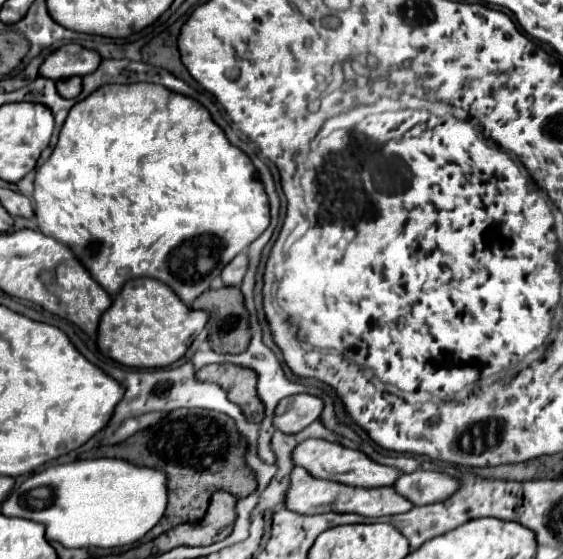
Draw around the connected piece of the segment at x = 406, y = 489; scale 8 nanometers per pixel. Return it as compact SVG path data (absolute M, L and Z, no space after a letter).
M418 469L402 475L400 481L394 483L394 489L414 505L428 505L452 497L452 493L460 489L460 481L448 473Z

